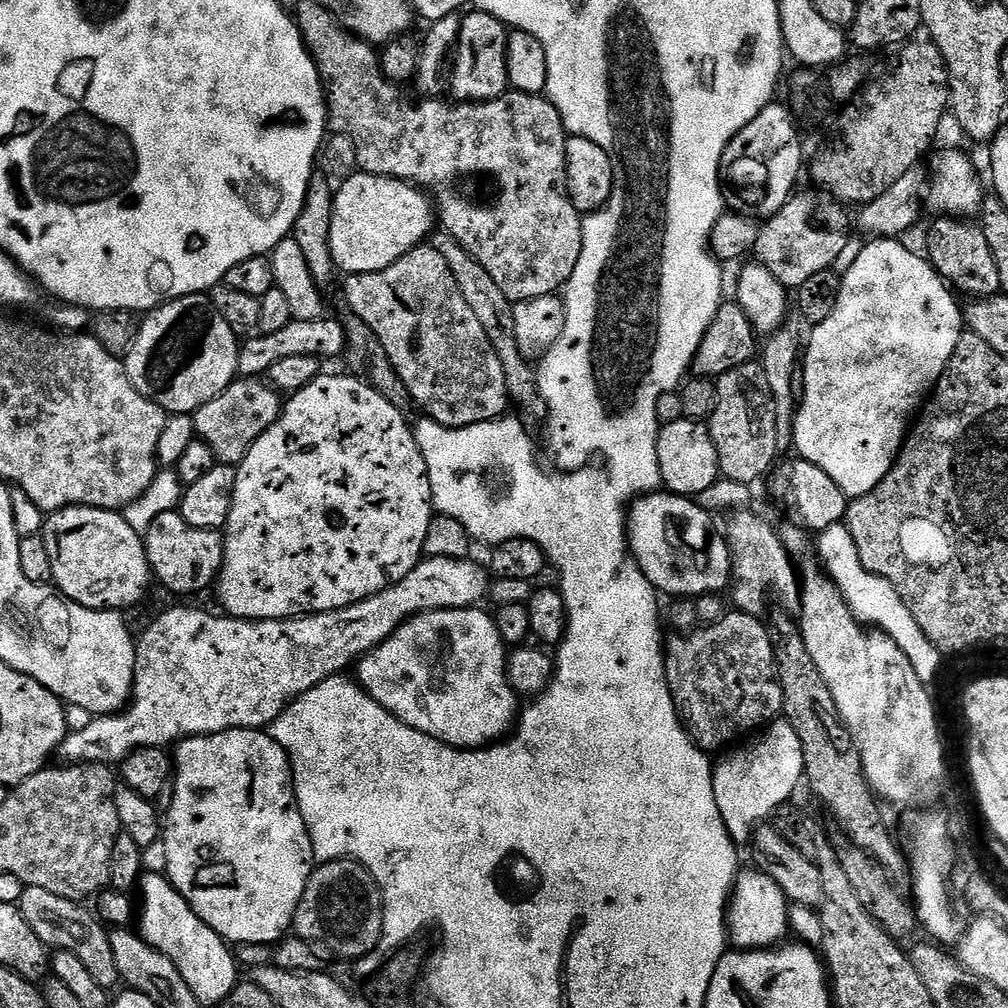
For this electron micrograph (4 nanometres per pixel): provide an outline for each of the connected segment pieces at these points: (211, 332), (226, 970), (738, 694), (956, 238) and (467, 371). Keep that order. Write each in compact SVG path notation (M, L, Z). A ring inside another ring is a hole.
M211 295L183 296L161 304L143 317L138 338L124 360L124 369L128 372L130 382L134 382L147 400L153 400L165 413L187 416L206 406L206 402L218 398L218 394L222 394L222 390L226 390L237 379L240 346L238 333L213 304Z
M145 873L141 877L138 890L142 892L142 910L140 912L139 909L138 912L139 935L152 948L158 949L162 955L174 962L175 968L202 1006L218 1006L238 983L231 947L212 927L206 926L193 913L192 908L163 873Z
M732 610L713 624L697 627L687 634L672 635L676 636L669 635L666 640L664 662L664 668L668 671L668 685L676 703L676 711L680 713L689 736L705 753L712 754L715 748L727 749L735 745L739 736L744 736L755 728L763 729L783 713L784 695L776 670L772 634L761 617Z
M941 216L933 219L932 229L928 232L928 252L930 263L945 281L950 282L953 289L961 288L969 292L969 297L983 298L994 296L1001 291L998 278L998 262L994 262L994 254L986 242L983 227L976 228L964 218Z
M421 246L410 250L402 258L398 258L398 262L394 262L390 266L386 266L386 270L378 270L377 272L357 272L349 275L348 280L344 284L344 296L348 299L351 315L362 318L362 322L366 322L366 326L370 326L370 330L374 330L374 334L378 334L378 338L382 342L382 346L386 346L386 354L390 354L390 362L394 362L394 370L398 370L398 374L402 378L402 382L406 382L406 386L410 390L415 407L424 411L423 415L429 420L437 420L442 426L447 428L465 428L466 426L474 426L481 424L487 420L498 420L505 415L504 412L510 405L510 397L508 394L508 383L506 382L506 370L504 363L500 357L497 345L492 345L492 340L488 337L488 332L484 329L484 324L480 321L480 316L475 312L473 301L464 296L463 290L456 281L456 275L452 272L452 267L446 262L446 258L442 256L437 248L431 246Z

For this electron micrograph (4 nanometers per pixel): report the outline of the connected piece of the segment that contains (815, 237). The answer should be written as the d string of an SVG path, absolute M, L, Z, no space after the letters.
M827 191L799 192L761 227L754 249L755 259L765 264L789 290L799 290L814 274L831 269L850 235L849 209L845 205L833 200Z

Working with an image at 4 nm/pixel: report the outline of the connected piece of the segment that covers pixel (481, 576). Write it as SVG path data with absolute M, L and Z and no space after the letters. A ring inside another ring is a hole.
M433 556L421 559L419 564L406 574L396 584L391 584L386 590L374 594L365 600L359 600L357 604L351 604L338 610L329 612L313 612L306 616L292 616L289 620L240 620L236 616L219 614L215 616L212 612L203 612L200 608L170 608L162 613L144 633L139 633L136 640L136 665L134 666L134 682L132 683L132 699L123 710L107 716L97 716L92 719L90 726L86 726L77 732L69 731L64 737L62 752L65 752L69 764L106 764L109 766L119 765L124 761L135 748L164 748L175 745L177 742L190 736L209 736L235 728L258 728L267 729L277 718L283 714L285 708L297 700L306 690L314 690L326 678L339 676L345 670L351 669L359 661L360 657L372 652L394 630L398 630L411 616L417 616L423 612L433 612L439 608L470 608L481 603L480 599L487 597L490 592L490 572L487 567L475 564L475 559L455 560L454 558L434 558Z

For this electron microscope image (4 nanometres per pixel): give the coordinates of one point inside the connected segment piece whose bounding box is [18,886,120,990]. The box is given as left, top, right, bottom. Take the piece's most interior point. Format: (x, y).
(85, 935)

